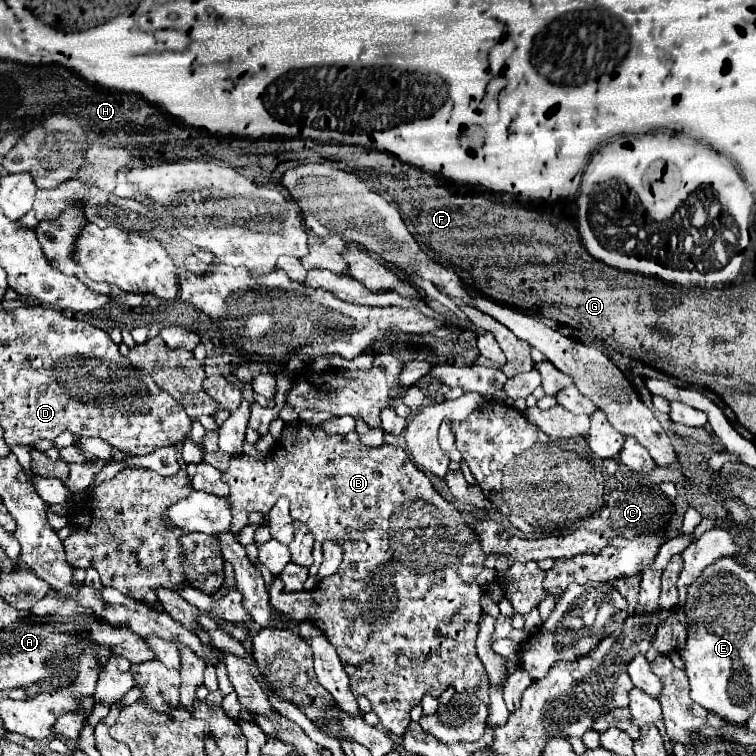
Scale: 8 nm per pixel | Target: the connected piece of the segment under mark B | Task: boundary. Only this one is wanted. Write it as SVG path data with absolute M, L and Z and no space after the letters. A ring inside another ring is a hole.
M296 422L296 424L288 424L282 432L282 438L278 440L278 445L275 451L266 458L266 460L258 460L258 458L250 458L246 454L242 456L234 456L230 460L230 468L222 472L222 478L226 480L226 484L230 486L230 502L234 502L234 528L232 532L240 532L246 524L248 524L248 512L262 512L262 514L268 514L270 508L274 506L274 502L280 498L280 496L286 496L292 504L292 518L294 520L300 520L304 522L310 532L314 534L316 540L324 542L324 540L334 540L334 542L340 542L340 546L344 548L344 560L340 564L340 570L334 574L334 580L320 580L318 582L318 588L312 590L312 592L305 592L305 590L298 592L286 592L284 590L283 582L275 577L269 588L269 600L270 604L294 618L296 622L304 622L304 620L312 620L316 622L316 626L324 632L324 636L334 644L340 660L342 660L342 666L350 678L350 688L356 696L364 694L370 702L372 702L372 708L374 712L378 714L384 730L388 734L394 734L394 736L402 736L406 726L410 724L410 718L408 718L408 710L414 706L414 704L420 704L422 696L426 692L430 692L432 696L438 696L442 694L444 686L452 686L456 692L468 692L468 694L474 694L478 700L482 700L486 706L490 704L488 702L488 688L490 684L486 682L486 670L480 662L480 658L476 656L476 634L478 634L478 620L482 616L482 606L480 606L480 598L484 596L484 588L476 582L476 576L480 574L480 570L484 568L484 560L486 560L486 554L482 552L480 548L480 540L476 536L476 532L470 528L470 524L462 518L462 514L450 504L446 502L432 486L432 482L428 480L428 476L424 472L420 472L410 456L406 454L404 448L400 446L390 446L390 444L382 444L378 448L370 448L370 446L364 446L360 440L358 440L358 434L352 430L348 434L326 434L320 426L310 426L310 424L302 424L302 422Z

